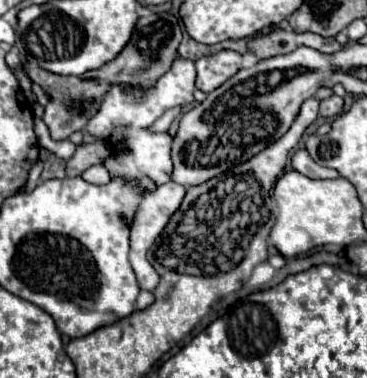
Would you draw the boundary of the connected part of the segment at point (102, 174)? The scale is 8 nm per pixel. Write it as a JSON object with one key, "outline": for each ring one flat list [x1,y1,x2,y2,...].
{"outline":[[96,164,96,166,90,166,88,170,84,170,82,178,90,184,108,184,112,178,108,174,108,170,102,166,102,164]]}

